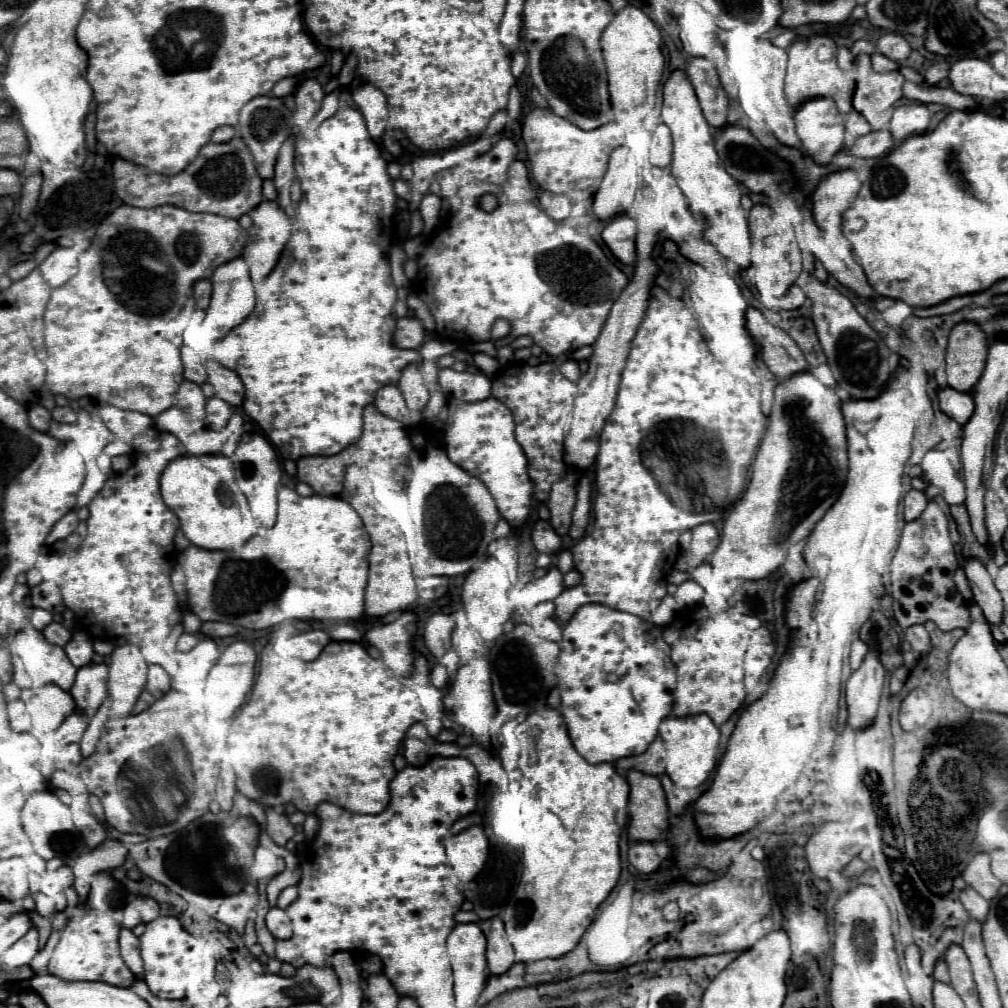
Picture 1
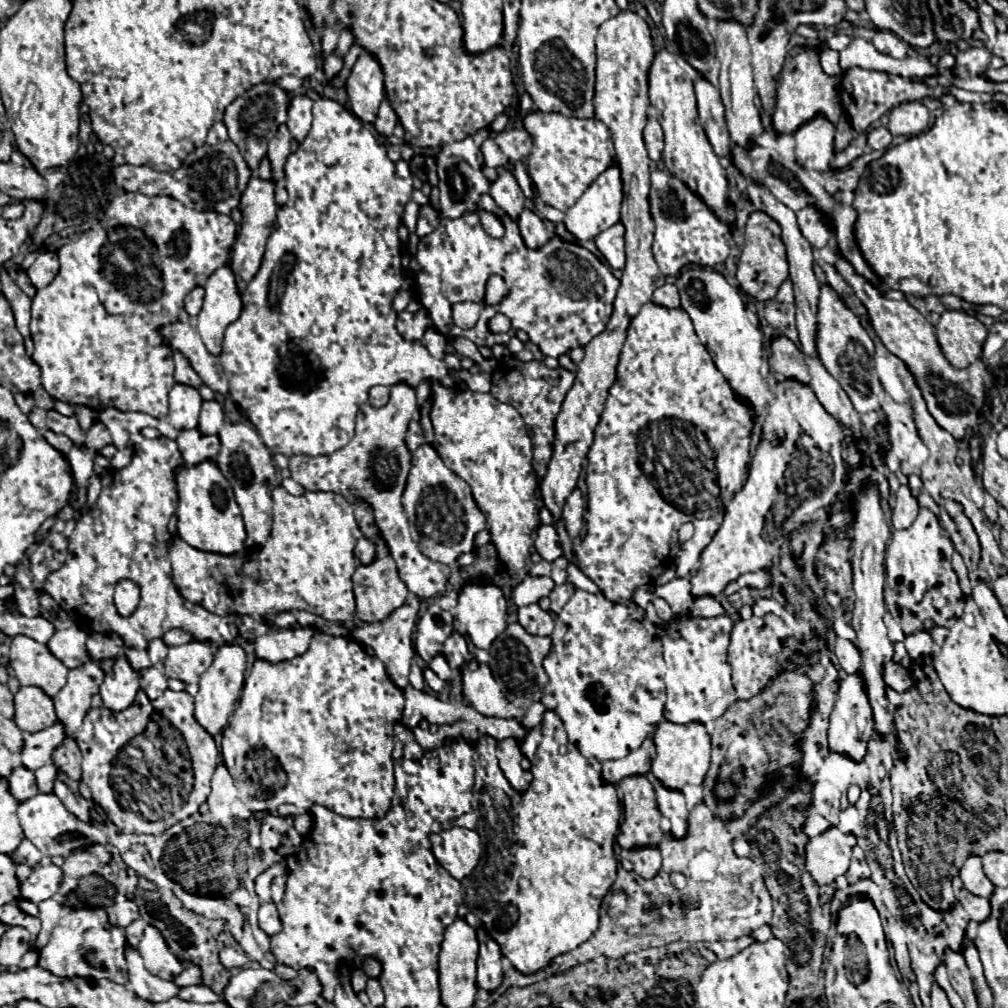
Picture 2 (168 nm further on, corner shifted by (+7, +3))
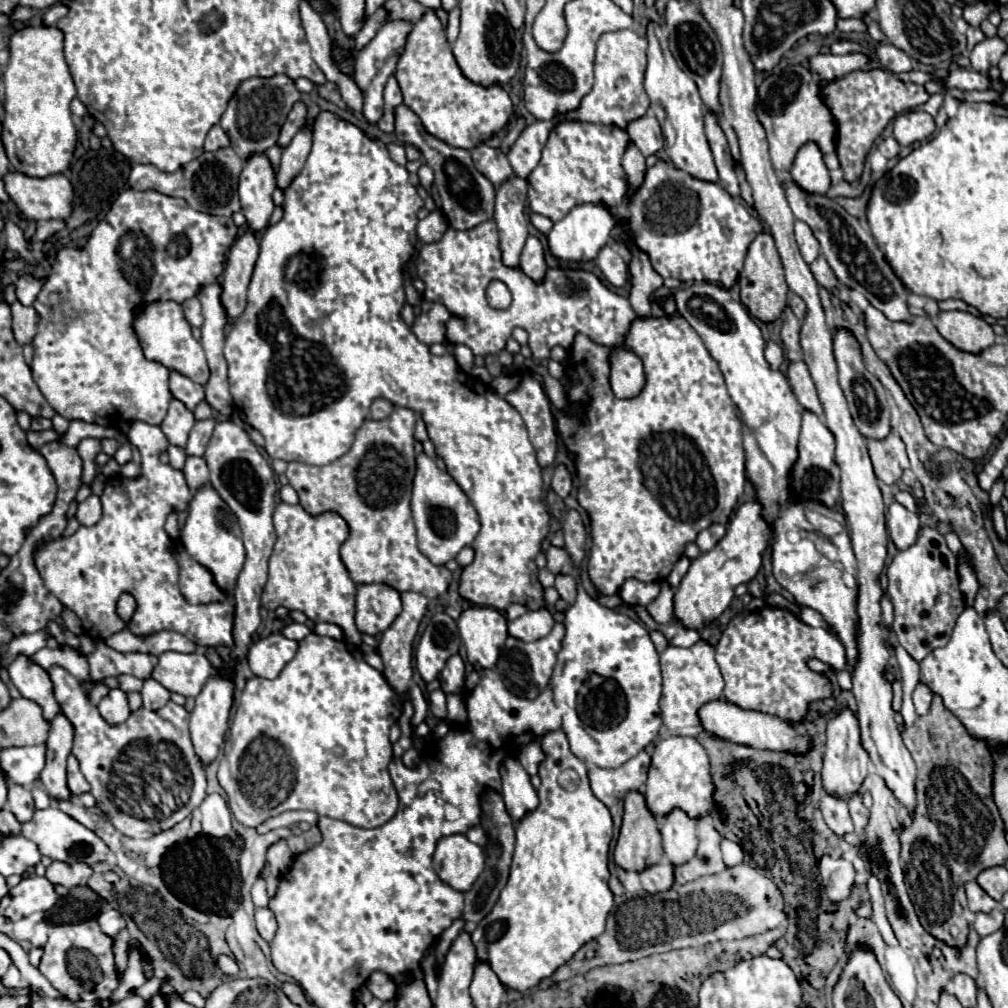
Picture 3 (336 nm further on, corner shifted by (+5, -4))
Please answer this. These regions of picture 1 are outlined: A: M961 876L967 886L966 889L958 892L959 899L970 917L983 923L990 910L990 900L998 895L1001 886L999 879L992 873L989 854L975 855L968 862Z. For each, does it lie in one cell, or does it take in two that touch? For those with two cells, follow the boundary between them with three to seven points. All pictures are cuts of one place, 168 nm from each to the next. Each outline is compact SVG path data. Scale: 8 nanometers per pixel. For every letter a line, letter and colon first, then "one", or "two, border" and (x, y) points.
A: two, border (967, 886), (971, 886), (989, 902)

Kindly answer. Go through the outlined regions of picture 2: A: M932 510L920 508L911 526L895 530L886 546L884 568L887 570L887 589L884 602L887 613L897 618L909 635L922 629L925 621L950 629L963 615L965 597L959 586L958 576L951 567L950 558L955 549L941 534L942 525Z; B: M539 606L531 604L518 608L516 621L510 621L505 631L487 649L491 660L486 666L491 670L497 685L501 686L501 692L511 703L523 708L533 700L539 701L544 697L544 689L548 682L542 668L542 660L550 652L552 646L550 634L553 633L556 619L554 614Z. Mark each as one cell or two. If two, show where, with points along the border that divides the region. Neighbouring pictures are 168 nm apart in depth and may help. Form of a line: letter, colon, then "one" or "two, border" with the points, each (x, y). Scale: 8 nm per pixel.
A: one
B: two, border (516, 621), (530, 633), (549, 637)

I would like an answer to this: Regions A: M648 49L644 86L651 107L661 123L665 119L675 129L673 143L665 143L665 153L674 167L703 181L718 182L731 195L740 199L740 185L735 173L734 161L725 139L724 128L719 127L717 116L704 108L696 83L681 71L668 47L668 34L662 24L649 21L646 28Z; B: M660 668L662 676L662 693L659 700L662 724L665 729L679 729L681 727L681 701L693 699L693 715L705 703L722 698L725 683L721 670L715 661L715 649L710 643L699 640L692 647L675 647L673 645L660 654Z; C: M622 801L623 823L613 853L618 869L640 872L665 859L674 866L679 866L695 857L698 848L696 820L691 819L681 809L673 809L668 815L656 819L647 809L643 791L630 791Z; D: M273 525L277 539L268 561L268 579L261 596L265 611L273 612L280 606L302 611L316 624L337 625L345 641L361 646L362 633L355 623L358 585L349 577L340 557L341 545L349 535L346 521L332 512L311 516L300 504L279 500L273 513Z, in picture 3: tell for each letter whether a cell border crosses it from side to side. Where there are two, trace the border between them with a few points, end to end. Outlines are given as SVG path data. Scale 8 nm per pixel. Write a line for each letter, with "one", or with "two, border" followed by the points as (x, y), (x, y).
A: two, border (705, 109), (703, 111), (703, 130), (713, 157), (718, 181)
B: one
C: two, border (657, 819), (657, 828), (665, 858)
D: one

